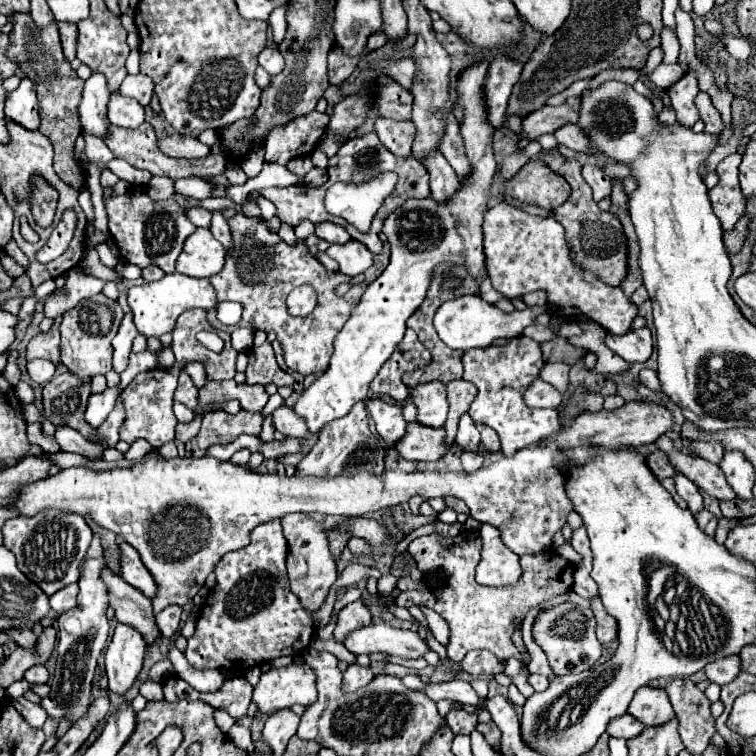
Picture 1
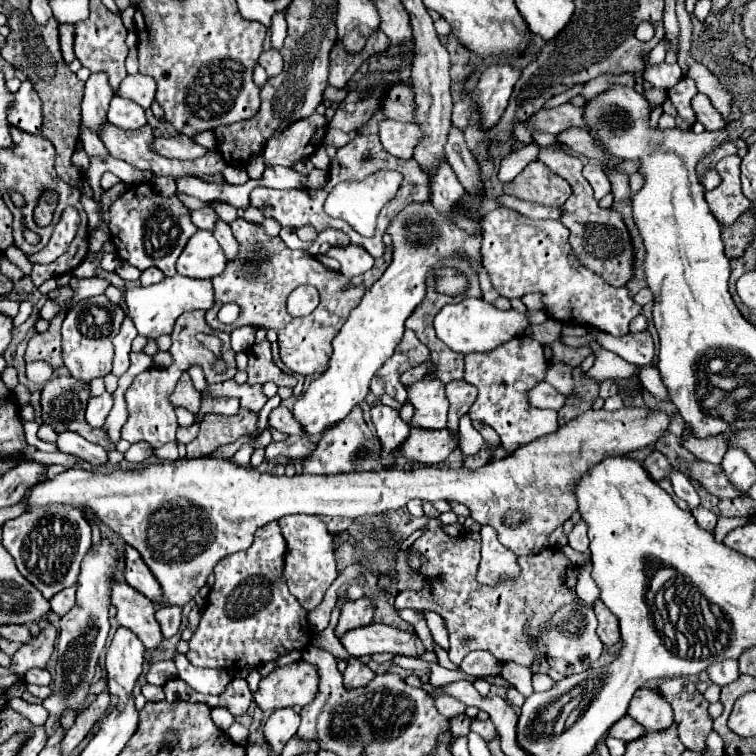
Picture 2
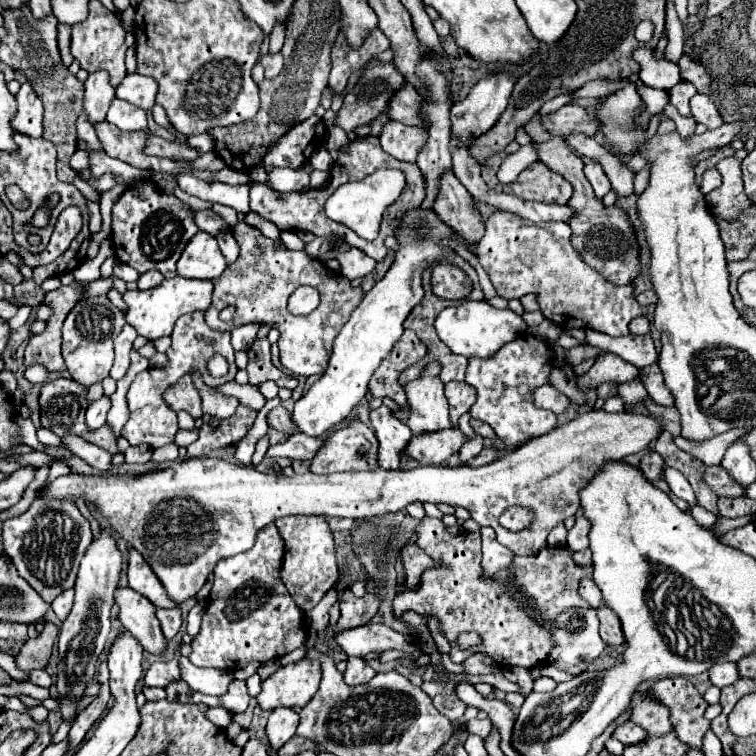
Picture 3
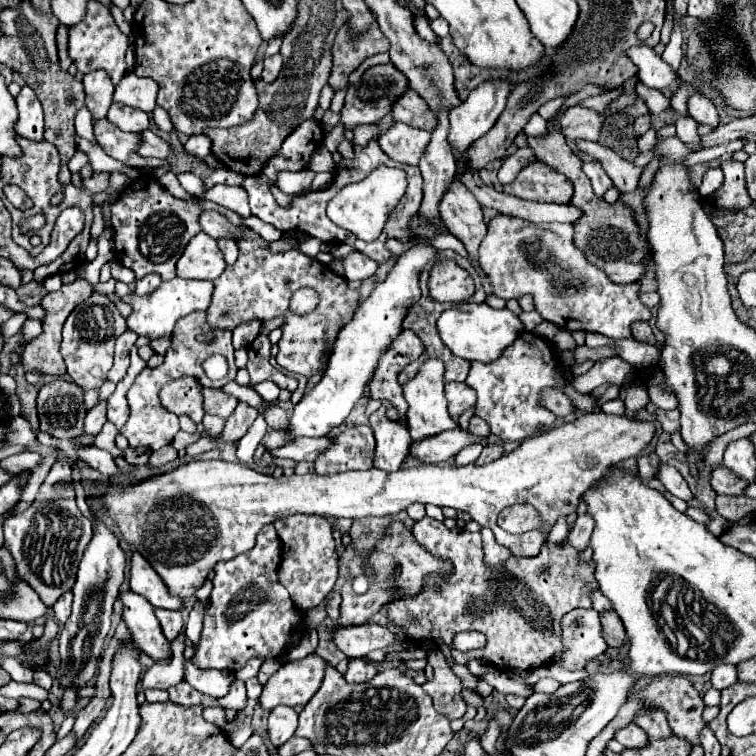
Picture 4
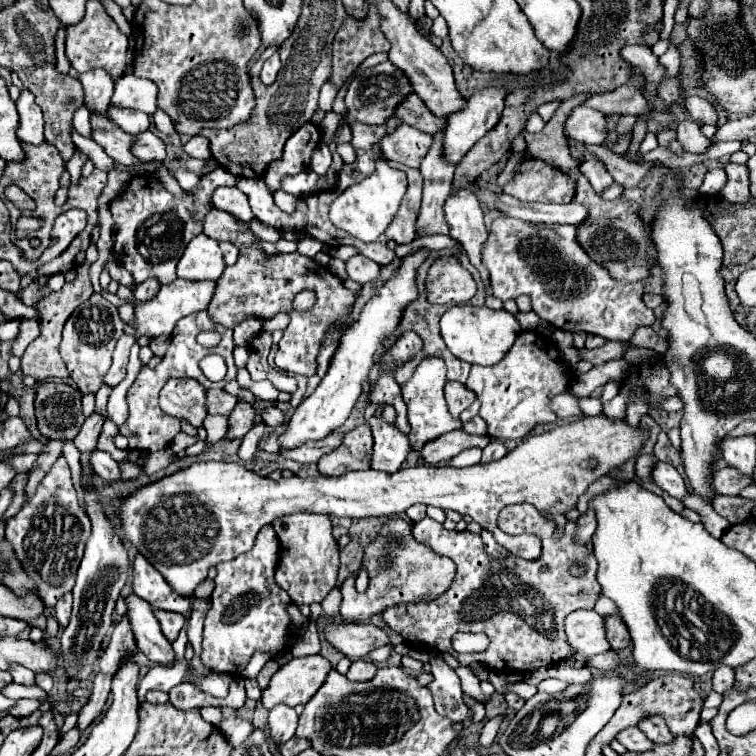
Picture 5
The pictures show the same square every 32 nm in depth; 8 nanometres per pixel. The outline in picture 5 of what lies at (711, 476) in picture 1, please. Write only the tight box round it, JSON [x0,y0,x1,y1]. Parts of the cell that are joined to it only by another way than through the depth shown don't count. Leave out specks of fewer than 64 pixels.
[714,466,754,496]

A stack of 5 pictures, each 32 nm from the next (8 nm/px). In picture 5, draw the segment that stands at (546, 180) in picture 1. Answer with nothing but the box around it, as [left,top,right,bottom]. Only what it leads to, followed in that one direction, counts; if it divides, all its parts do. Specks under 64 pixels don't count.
[504,158,576,204]

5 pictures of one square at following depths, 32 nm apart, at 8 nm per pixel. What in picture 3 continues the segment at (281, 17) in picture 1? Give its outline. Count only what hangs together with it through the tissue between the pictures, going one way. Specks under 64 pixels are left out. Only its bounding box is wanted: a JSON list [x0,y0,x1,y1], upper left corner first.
[268,23,286,53]

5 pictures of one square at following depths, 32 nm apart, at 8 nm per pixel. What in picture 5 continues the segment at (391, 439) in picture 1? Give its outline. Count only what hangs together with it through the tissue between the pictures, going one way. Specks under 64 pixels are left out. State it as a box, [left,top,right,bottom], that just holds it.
[368,416,410,474]

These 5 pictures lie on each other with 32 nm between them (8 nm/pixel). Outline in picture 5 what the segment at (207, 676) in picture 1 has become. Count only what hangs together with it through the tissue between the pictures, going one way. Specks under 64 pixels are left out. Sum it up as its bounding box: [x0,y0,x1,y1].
[190,670,232,698]

